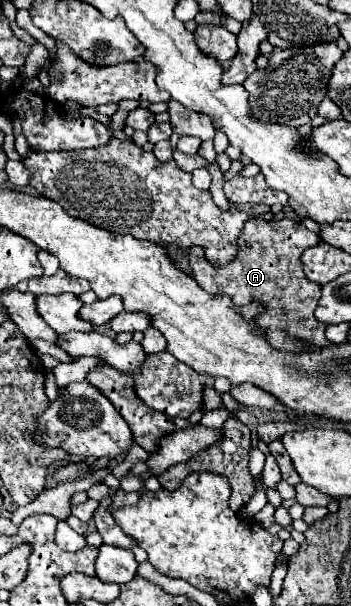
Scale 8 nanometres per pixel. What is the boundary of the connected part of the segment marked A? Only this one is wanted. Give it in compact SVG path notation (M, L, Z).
M252 218L244 224L240 240L238 240L238 254L234 262L224 268L214 268L204 258L204 250L200 246L192 246L188 250L188 260L192 268L192 276L200 288L210 294L228 294L232 296L236 306L244 306L250 300L258 300L266 304L266 308L278 314L284 320L284 330L290 338L310 340L316 348L324 348L330 342L324 336L326 324L318 322L314 316L314 308L320 300L320 286L312 284L302 270L300 256L306 248L316 246L320 236L310 232L302 222L282 218L282 220L264 220Z

